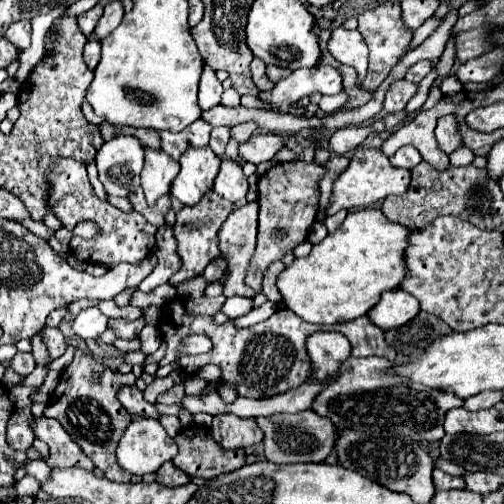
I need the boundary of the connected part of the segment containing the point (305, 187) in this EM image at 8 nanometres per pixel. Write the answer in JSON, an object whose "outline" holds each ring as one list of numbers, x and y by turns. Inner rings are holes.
{"outline":[[281,162,265,172,259,182,259,234,257,250,251,258,245,284,261,292,261,278,269,264,281,260,285,254,291,254,299,244,303,244,311,232,311,226,317,220,319,210,319,182,325,176,327,168,315,162]]}

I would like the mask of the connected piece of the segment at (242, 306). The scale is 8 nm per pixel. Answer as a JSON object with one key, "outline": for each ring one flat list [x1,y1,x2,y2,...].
{"outline":[[239,296,227,298,225,304,221,306,221,312,223,312,229,320,233,320,233,316,235,316,235,318,245,316,249,310,253,310,253,300,249,300,249,298,239,298]]}

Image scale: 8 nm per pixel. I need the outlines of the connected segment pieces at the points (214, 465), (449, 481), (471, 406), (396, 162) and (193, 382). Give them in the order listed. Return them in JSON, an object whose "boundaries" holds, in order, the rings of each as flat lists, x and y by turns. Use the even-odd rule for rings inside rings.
{"boundaries":[[[183,428,175,436,179,454,173,464,191,478,211,480,219,474,233,472,245,464,243,450,223,450,209,434,209,428]],[[435,468,433,470,433,484,437,490,453,490,453,488,465,488,465,482,463,478,459,476,451,476,451,474,445,474,443,470]],[[481,392,477,396,467,398,463,408,465,410,485,410,485,408,493,408,501,400,503,400,503,392]],[[403,146,403,148,399,148,399,150,389,158,389,162,391,162,393,166,397,166,397,168,407,168,407,170,411,170,413,166,417,166,417,164,421,162,421,154,419,154,419,150,413,148,413,146]],[[193,376,193,378,189,378,189,380,185,382,185,393,187,395,198,395,205,386,207,386,207,382,205,382,205,380,201,380,201,378]]]}

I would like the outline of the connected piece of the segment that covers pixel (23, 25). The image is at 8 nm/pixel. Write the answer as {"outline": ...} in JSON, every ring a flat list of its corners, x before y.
{"outline":[[19,20,9,30,5,32,5,38,13,42,19,50,25,50,31,46,31,22,29,20]]}

